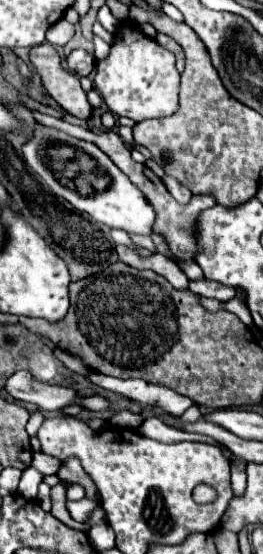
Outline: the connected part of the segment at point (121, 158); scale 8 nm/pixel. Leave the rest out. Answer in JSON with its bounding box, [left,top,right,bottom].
[34,111,216,259]

